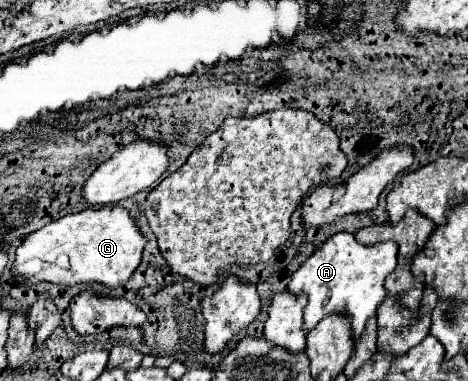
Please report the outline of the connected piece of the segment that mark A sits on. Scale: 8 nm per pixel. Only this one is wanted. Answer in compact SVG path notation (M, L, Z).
M337 233L333 235L331 239L327 239L291 277L287 289L289 293L293 295L301 295L305 293L309 303L305 307L305 321L303 321L303 327L305 331L311 331L317 327L317 323L327 317L327 315L349 315L351 317L351 331L353 331L353 337L355 341L361 339L361 333L365 331L367 327L367 321L371 317L375 317L379 305L383 303L383 299L387 297L385 293L385 277L389 273L393 273L397 267L397 245L393 245L393 241L387 241L387 243L377 243L377 245L371 245L371 247L365 247L365 245L359 245L355 241L355 237L351 233Z

